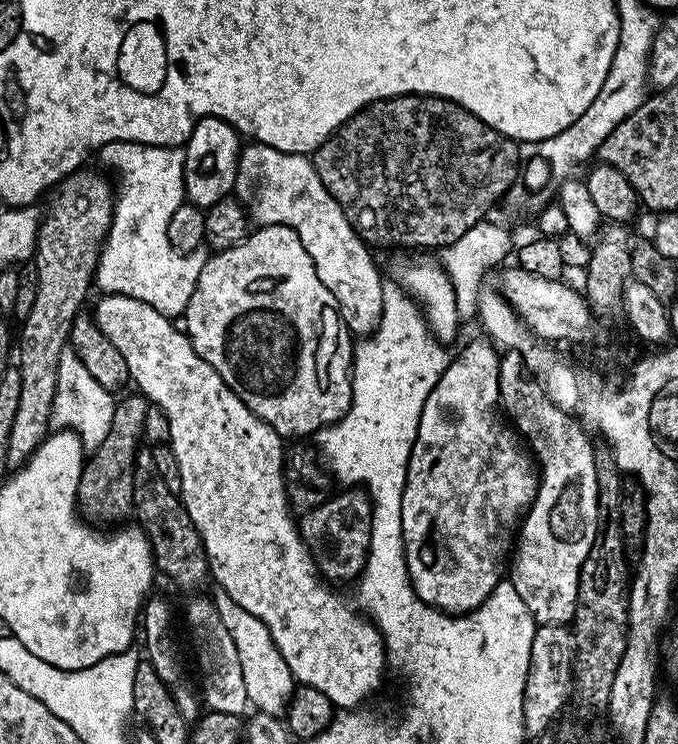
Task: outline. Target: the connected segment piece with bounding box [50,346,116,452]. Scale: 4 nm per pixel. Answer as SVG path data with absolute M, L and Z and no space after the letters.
M69 346L64 348L58 366L58 387L55 391L54 406L51 408L50 426L56 430L71 430L83 442L87 451L101 445L110 432L116 409L113 393L94 381L90 370L83 366L77 354Z

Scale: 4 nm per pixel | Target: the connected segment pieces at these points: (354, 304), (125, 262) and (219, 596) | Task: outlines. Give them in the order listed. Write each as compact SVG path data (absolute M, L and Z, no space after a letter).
M245 143L236 159L234 195L257 225L281 224L298 234L318 278L322 278L322 286L334 294L340 318L353 337L363 338L376 331L384 305L385 281L380 280L373 249L352 227L326 186L322 186L322 178L318 178L307 155Z
M115 140L102 145L98 156L105 169L116 171L118 183L114 188L116 205L112 211L112 225L100 249L95 287L101 288L99 291L104 294L117 292L138 298L138 302L146 302L159 312L165 311L164 300L187 302L196 289L198 260L195 255L174 250L170 238L166 238L170 217L186 200L183 147L163 148Z
M217 591L214 603L218 610L218 618L222 618L222 626L230 632L231 641L238 650L239 665L242 666L243 685L246 686L249 705L256 712L265 712L268 716L279 717L288 707L294 691L292 671L282 658L278 646L274 646L274 638L270 638L270 630L254 614L242 610L234 598L225 592Z

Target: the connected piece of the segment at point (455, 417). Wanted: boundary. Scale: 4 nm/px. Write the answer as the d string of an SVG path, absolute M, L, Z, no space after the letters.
M479 338L472 340L457 356L449 359L446 370L440 373L434 390L430 390L430 398L426 398L426 406L422 406L422 418L418 422L418 434L414 438L414 446L408 463L406 486L402 494L402 538L404 539L404 557L410 574L410 582L414 586L416 596L432 608L439 608L441 612L449 614L463 614L472 612L498 586L502 579L500 567L505 567L510 553L514 548L514 541L518 536L518 529L532 504L536 500L536 492L540 489L540 474L537 461L526 447L515 427L502 415L498 407L500 402L500 361L501 353L491 340Z

